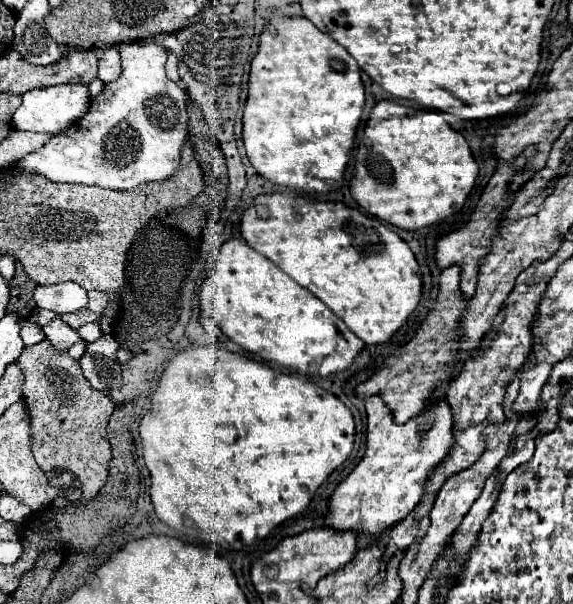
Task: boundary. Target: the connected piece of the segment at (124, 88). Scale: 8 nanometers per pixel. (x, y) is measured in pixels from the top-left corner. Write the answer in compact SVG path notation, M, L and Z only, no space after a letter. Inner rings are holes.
M137 41L121 43L119 55L121 75L115 81L105 83L103 91L91 99L89 113L79 123L73 123L65 131L53 135L43 147L23 157L17 167L29 173L45 175L47 179L57 183L85 183L119 191L133 189L149 181L163 181L177 171L181 161L181 145L187 139L187 95L165 75L167 51L157 41Z

